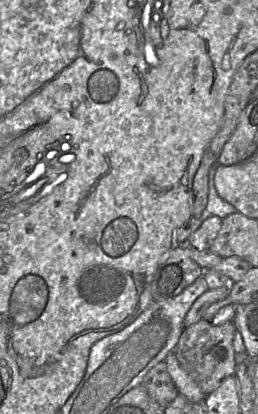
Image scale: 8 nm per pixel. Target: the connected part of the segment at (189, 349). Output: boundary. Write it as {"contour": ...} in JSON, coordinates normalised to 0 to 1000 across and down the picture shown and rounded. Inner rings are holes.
{"contour":[[[783,768],[721,790],[694,816],[674,843],[678,857],[709,891],[798,954],[845,937],[872,913],[915,899],[915,853],[903,841],[915,800],[907,773],[829,785]]]}

